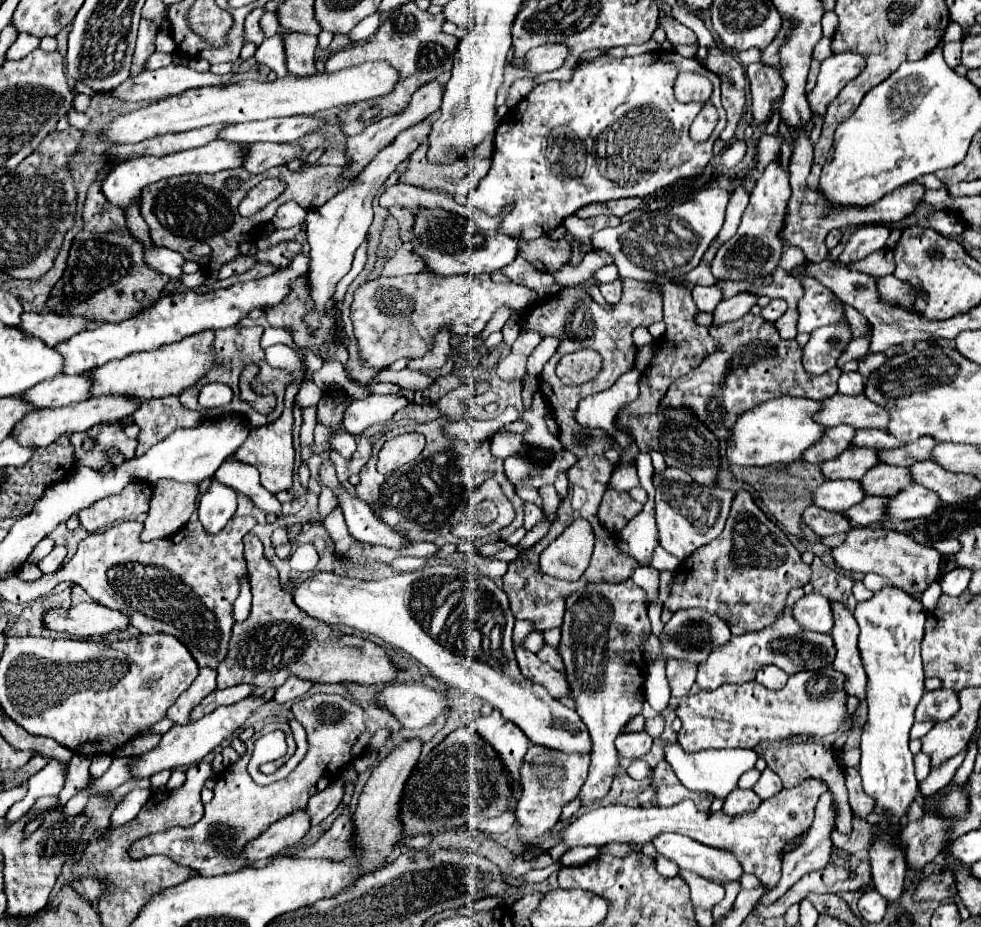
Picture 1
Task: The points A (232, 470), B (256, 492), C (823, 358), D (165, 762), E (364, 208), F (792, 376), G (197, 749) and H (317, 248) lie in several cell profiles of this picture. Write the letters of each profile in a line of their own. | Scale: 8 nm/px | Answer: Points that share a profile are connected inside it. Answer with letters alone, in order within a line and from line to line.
A B
C
D G
E H
F

